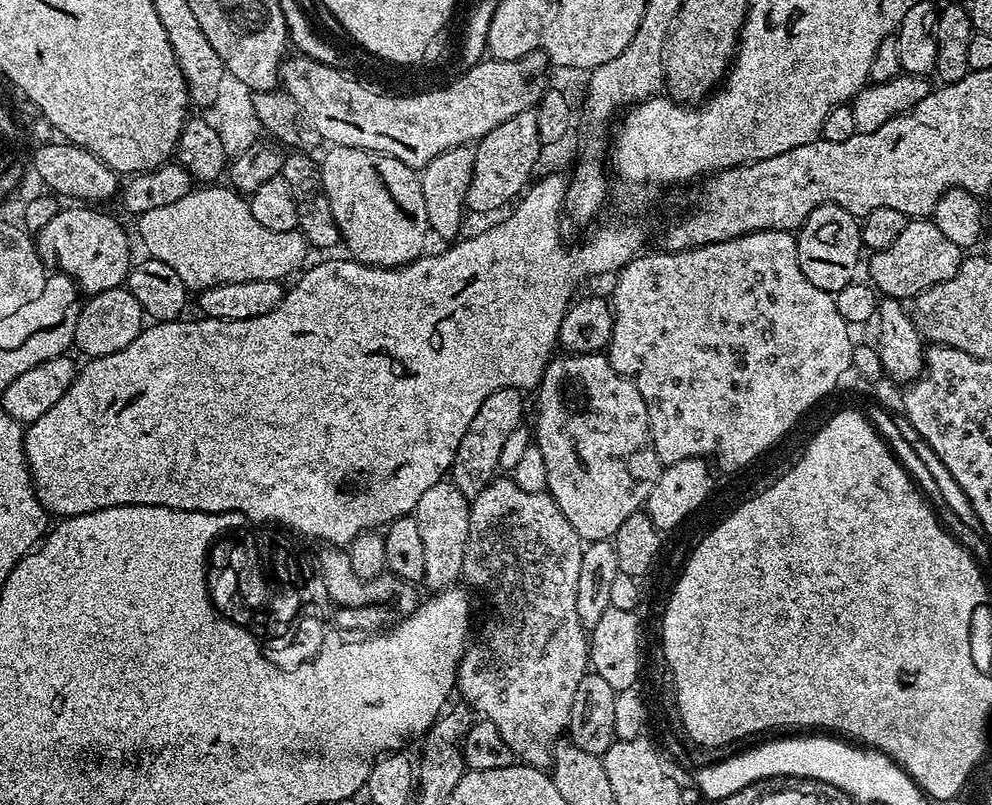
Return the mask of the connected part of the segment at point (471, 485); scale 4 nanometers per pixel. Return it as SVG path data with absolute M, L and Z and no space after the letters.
M507 386L494 390L482 406L478 406L478 414L474 414L474 422L466 426L466 434L462 434L462 442L458 442L456 457L450 469L451 483L462 495L469 498L477 496L482 489L492 481L500 468L499 454L506 438L514 432L515 428L524 420L524 400L519 388Z

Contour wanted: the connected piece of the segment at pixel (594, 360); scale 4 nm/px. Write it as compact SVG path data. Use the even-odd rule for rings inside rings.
M578 352L575 354L560 354L549 360L544 375L540 377L540 386L534 392L536 398L536 426L534 425L534 448L540 451L540 460L544 463L544 484L548 495L558 502L558 510L574 526L581 541L612 540L616 535L618 526L630 518L630 514L641 511L648 503L650 490L654 490L654 482L658 482L662 471L662 465L658 454L654 450L654 442L650 434L650 422L646 414L646 402L642 402L642 394L638 394L638 386L634 386L632 380L627 380L614 366L610 366L607 355L598 352Z

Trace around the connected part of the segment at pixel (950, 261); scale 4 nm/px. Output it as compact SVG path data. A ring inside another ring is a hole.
M912 218L909 219L906 230L902 230L902 235L891 246L867 257L867 279L881 297L908 302L930 290L930 286L938 286L938 282L954 278L960 269L961 259L962 249L947 240L935 222L928 218Z

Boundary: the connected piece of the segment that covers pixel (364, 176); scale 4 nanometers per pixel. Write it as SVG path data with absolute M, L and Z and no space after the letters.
M361 148L327 149L324 161L318 164L320 186L332 211L334 222L340 231L343 247L348 247L347 255L359 264L369 264L375 268L397 268L416 260L425 251L426 201L422 199L422 186L417 169L398 162L381 152L363 152Z

